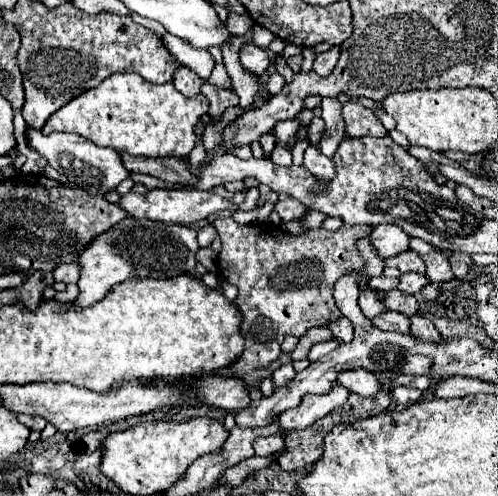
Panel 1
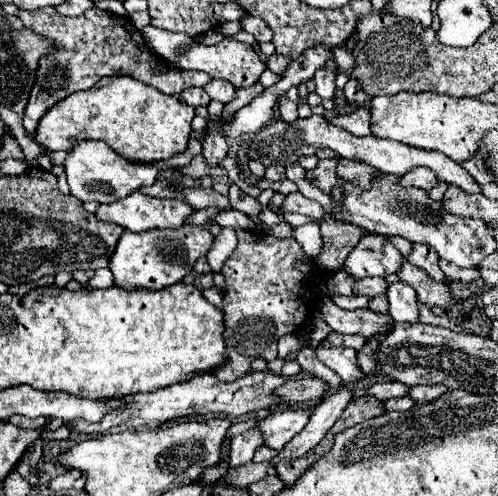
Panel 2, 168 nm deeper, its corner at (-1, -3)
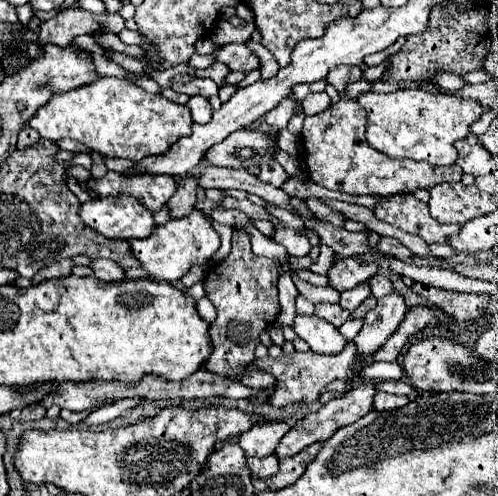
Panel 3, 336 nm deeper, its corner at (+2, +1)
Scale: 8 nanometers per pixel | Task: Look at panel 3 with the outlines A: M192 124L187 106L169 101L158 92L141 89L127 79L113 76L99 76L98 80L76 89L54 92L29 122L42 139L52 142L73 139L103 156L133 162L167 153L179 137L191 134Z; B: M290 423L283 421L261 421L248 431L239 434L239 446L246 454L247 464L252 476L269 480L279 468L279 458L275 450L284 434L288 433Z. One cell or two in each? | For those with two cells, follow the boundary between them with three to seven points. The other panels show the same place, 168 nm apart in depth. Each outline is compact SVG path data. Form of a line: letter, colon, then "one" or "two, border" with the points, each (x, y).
A: one
B: two, border (274, 454), (267, 454), (261, 457), (253, 455), (247, 458)

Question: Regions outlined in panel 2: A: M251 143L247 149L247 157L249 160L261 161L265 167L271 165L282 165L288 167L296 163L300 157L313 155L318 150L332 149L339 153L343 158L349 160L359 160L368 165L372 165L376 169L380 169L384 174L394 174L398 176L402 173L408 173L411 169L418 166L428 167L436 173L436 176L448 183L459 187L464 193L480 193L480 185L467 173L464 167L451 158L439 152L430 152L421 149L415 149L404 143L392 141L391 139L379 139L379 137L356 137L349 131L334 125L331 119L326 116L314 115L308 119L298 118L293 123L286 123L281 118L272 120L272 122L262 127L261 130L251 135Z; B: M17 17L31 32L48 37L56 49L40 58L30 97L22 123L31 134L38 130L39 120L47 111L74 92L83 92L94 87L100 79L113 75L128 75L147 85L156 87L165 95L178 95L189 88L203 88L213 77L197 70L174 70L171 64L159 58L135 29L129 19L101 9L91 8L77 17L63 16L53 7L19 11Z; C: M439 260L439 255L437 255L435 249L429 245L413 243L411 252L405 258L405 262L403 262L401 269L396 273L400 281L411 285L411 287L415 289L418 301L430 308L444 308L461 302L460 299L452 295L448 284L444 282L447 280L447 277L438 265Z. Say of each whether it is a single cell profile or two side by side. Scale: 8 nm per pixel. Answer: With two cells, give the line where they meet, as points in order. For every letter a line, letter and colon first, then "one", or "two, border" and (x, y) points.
A: one
B: one
C: two, border (405, 261), (424, 270), (432, 278), (444, 282)

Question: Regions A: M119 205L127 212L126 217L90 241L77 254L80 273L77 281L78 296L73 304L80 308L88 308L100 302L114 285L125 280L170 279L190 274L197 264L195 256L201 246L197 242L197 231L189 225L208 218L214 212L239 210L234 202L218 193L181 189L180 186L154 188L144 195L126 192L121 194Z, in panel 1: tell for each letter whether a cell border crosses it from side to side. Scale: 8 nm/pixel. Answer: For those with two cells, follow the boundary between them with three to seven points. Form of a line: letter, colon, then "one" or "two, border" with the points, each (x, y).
A: two, border (127, 214), (164, 223), (175, 222), (188, 226)

